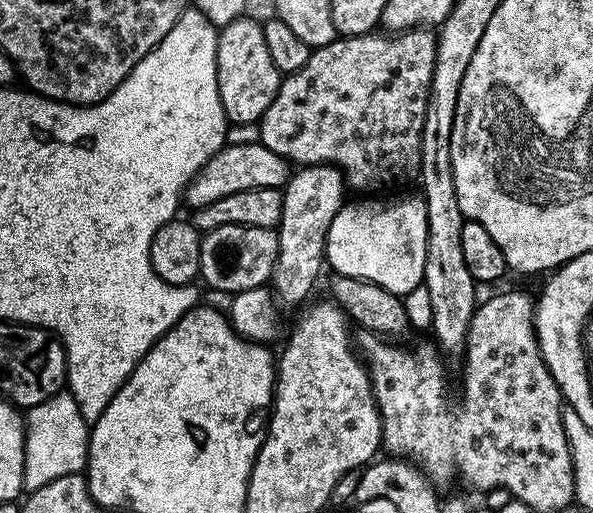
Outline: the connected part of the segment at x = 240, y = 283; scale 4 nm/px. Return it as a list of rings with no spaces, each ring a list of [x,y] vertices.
[[[245,223],[236,225],[220,225],[220,229],[212,229],[202,235],[202,248],[200,249],[200,269],[198,274],[201,282],[206,282],[214,291],[243,291],[253,287],[269,284],[270,275],[276,265],[278,256],[278,232],[268,228],[254,228]]]

